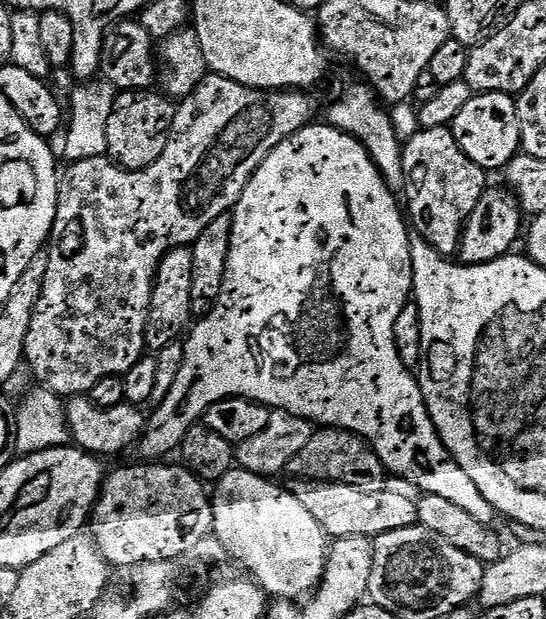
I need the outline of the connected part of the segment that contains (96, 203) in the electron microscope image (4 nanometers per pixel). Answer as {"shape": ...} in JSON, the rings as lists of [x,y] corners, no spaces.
{"shape":[[[209,75],[203,77],[196,86],[193,87],[191,93],[187,97],[183,98],[176,105],[176,114],[172,120],[172,131],[168,134],[168,142],[166,147],[162,151],[162,155],[156,160],[150,167],[145,169],[121,169],[119,165],[113,163],[107,156],[95,157],[94,159],[86,159],[85,161],[74,161],[67,166],[68,170],[63,170],[62,176],[59,178],[58,184],[60,187],[60,194],[56,200],[56,218],[52,224],[52,235],[48,238],[46,246],[46,275],[44,276],[44,282],[42,283],[42,293],[38,299],[38,303],[34,307],[32,312],[32,318],[30,319],[30,327],[26,331],[24,336],[24,361],[26,362],[26,369],[33,373],[37,377],[36,381],[41,386],[48,388],[51,392],[57,393],[64,399],[71,399],[79,397],[81,395],[91,394],[94,383],[98,383],[98,379],[103,377],[119,377],[126,371],[130,371],[130,367],[134,367],[134,363],[138,363],[140,358],[145,356],[146,346],[144,344],[144,332],[148,326],[148,312],[150,311],[150,303],[152,302],[152,284],[156,281],[156,271],[160,266],[160,260],[171,251],[171,249],[178,249],[181,247],[190,247],[197,239],[198,235],[202,235],[202,231],[206,231],[206,227],[210,223],[214,223],[214,219],[218,219],[218,215],[229,212],[235,206],[236,200],[242,195],[242,191],[246,187],[246,183],[256,173],[256,168],[262,164],[266,158],[270,155],[270,151],[274,147],[281,145],[284,140],[291,135],[291,133],[297,133],[299,129],[303,129],[305,125],[309,124],[313,120],[312,117],[312,101],[308,98],[309,94],[304,91],[269,91],[266,89],[251,89],[246,87],[242,83],[234,83],[234,79],[226,79],[225,77],[217,77],[215,75]]]}

